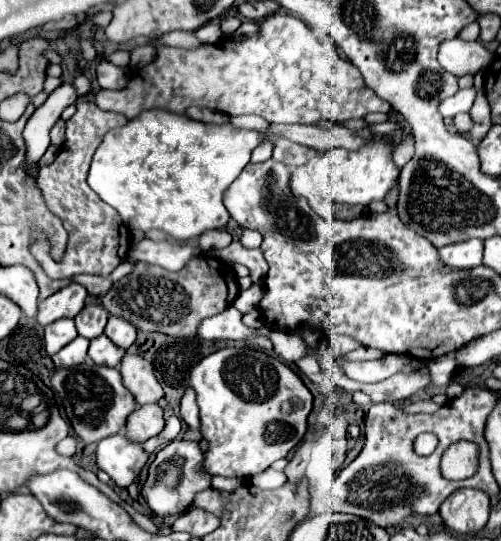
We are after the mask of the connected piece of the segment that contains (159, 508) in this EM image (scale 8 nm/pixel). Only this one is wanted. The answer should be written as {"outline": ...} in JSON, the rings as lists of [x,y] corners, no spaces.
{"outline":[[[173,440],[171,444],[163,446],[151,462],[149,476],[141,494],[157,516],[181,516],[193,502],[195,494],[207,488],[211,488],[211,474],[203,470],[203,452],[199,442]]]}

